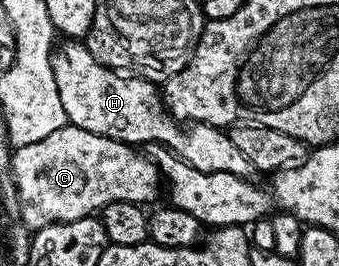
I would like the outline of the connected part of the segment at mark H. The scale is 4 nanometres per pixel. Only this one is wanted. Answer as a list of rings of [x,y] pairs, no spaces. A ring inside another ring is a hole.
[[[65,41],[61,52],[52,56],[55,85],[59,89],[59,101],[63,101],[66,120],[79,129],[87,129],[87,133],[99,133],[103,137],[120,139],[130,145],[160,145],[168,147],[174,155],[178,155],[184,163],[202,169],[245,169],[249,167],[247,157],[239,153],[235,141],[231,141],[229,131],[211,127],[207,123],[194,123],[182,126],[165,109],[162,92],[158,84],[147,79],[130,77],[112,67],[105,67],[85,48],[84,42]]]

